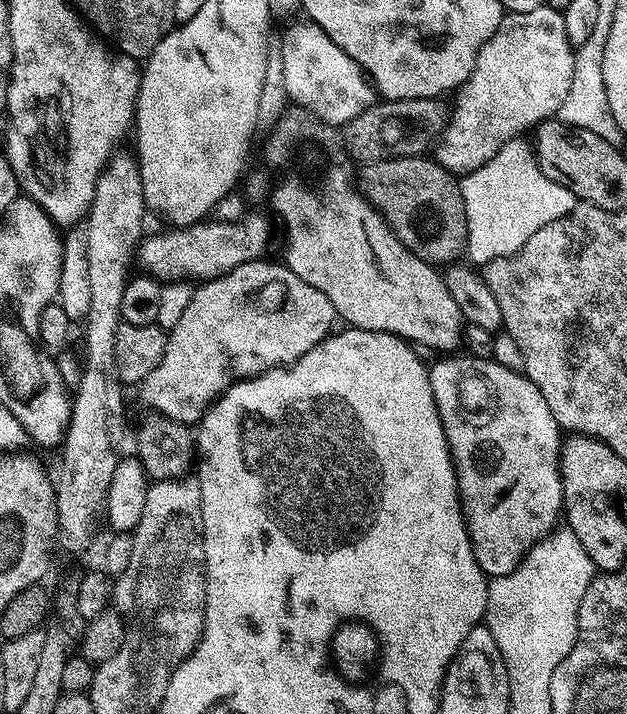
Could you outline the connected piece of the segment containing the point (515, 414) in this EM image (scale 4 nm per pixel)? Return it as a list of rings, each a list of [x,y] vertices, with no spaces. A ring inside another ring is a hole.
[[[448,354],[437,359],[440,361],[428,368],[428,377],[430,386],[434,390],[434,402],[438,406],[438,414],[442,418],[442,430],[446,434],[446,442],[452,455],[452,464],[456,467],[460,505],[464,511],[464,521],[470,534],[474,558],[478,558],[478,566],[482,566],[485,576],[489,578],[509,576],[522,563],[524,556],[557,527],[558,521],[561,519],[564,510],[564,486],[560,477],[562,430],[558,426],[554,414],[550,414],[550,406],[546,406],[546,398],[542,398],[542,390],[538,390],[538,386],[534,386],[534,382],[530,382],[523,372],[510,370],[491,358],[483,360],[480,356],[460,355]]]

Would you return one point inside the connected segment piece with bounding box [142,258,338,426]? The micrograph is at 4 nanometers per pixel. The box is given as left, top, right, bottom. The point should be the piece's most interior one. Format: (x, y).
(260, 315)

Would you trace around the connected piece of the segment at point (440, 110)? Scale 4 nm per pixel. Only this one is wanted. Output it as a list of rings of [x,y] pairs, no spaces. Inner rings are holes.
[[[440,98],[381,99],[373,102],[369,108],[362,110],[362,114],[343,125],[344,147],[356,162],[423,156],[429,151],[428,147],[431,149],[443,137],[444,129],[448,127],[450,108],[444,102]]]

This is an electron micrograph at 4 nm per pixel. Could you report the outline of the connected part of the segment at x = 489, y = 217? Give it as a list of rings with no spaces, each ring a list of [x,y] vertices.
[[[524,138],[506,142],[490,162],[467,173],[459,183],[468,228],[466,256],[476,266],[487,266],[492,260],[516,255],[530,234],[542,230],[546,222],[562,218],[562,214],[578,203],[576,195],[566,186],[540,173],[533,147]]]

